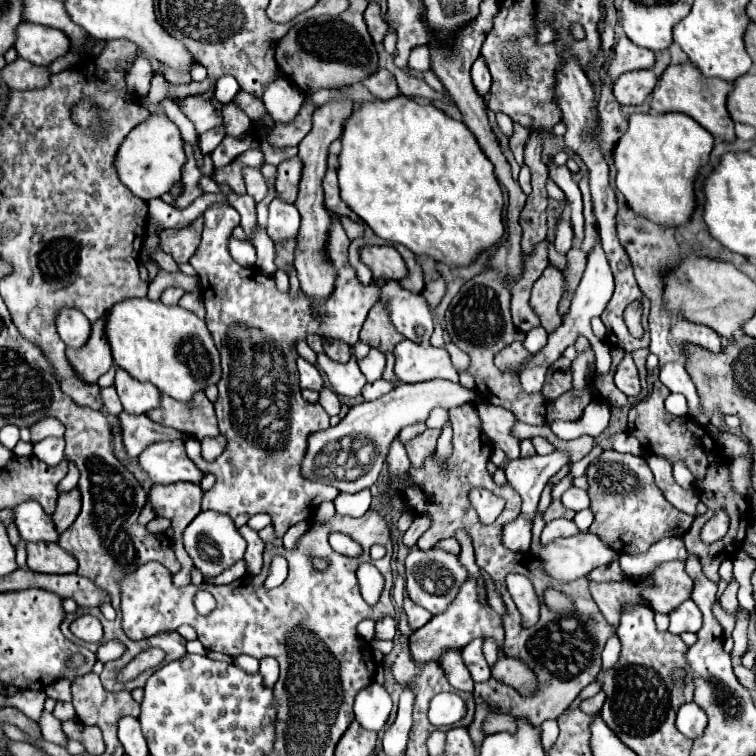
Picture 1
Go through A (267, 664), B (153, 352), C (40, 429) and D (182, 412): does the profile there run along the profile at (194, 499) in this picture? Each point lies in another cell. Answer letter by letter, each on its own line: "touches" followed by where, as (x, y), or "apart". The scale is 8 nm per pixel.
A: apart
B: apart
C: apart
D: apart

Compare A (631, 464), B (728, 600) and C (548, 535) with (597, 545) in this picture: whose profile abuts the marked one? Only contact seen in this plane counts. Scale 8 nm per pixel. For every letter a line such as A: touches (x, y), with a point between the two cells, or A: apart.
A: touches (604, 541)
B: apart
C: touches (558, 538)

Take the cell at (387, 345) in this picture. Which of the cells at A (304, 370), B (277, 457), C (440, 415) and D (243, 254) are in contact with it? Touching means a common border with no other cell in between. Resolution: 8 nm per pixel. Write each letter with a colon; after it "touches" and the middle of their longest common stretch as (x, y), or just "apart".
A: apart
B: touches (366, 317)
C: apart
D: apart

